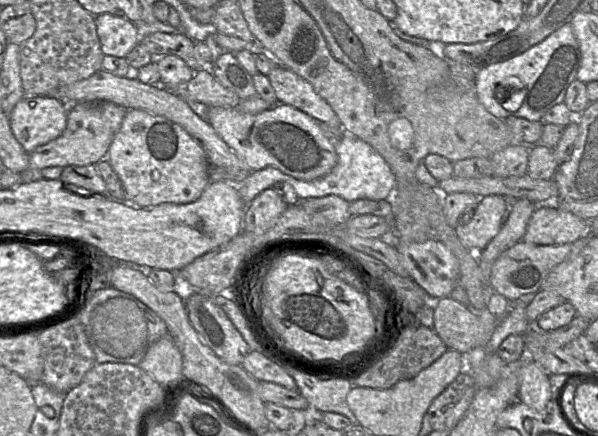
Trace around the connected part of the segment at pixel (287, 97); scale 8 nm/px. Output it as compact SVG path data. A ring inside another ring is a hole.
M282 65L275 67L267 77L278 103L290 105L333 128L342 127L330 105L302 77Z

